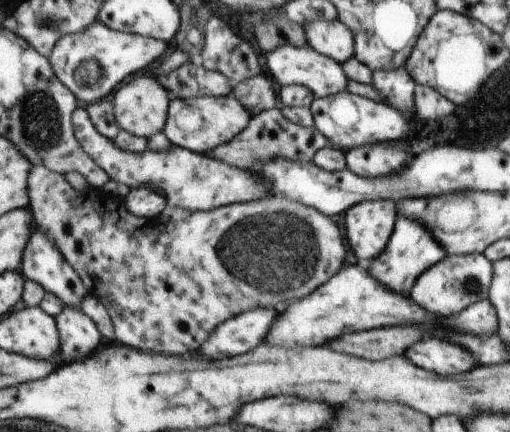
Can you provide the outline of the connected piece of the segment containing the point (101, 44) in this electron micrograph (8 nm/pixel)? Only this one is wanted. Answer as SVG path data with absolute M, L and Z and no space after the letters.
M99 20L92 22L87 30L64 34L56 42L48 62L53 74L68 90L80 98L80 102L88 105L106 99L128 76L144 70L154 60L158 60L166 52L168 44L162 40L144 37L130 32L114 31Z

